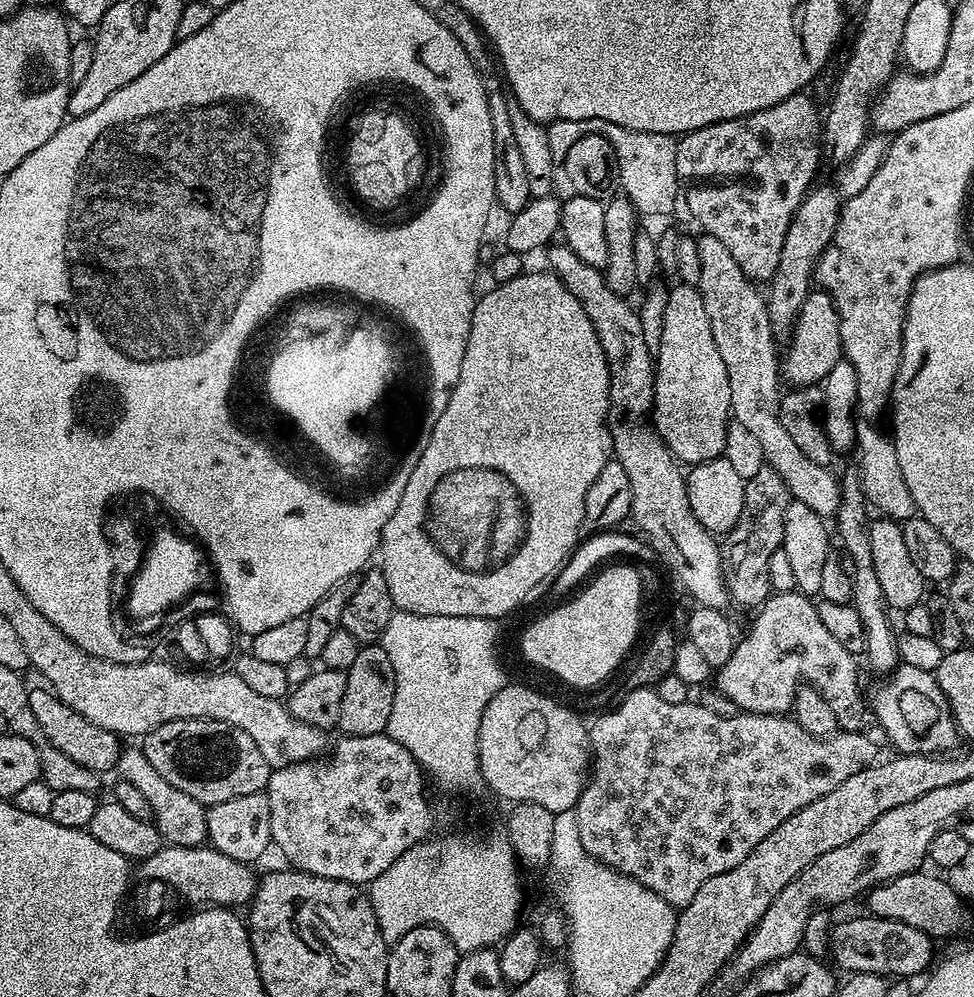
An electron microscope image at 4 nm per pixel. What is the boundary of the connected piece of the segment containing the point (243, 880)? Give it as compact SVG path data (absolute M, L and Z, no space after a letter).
M165 843L158 850L158 854L150 854L150 858L139 861L140 876L145 880L157 880L162 882L173 893L176 892L184 900L196 904L192 906L215 906L218 908L235 909L236 904L247 905L256 892L258 883L257 873L252 873L253 869L246 864L240 864L234 858L226 858L216 848L211 846L201 846L191 848L190 846L178 846L177 844Z

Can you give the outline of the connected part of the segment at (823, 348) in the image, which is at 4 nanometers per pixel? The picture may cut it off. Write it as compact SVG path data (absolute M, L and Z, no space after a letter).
M809 292L806 302L802 302L802 310L798 314L788 342L788 353L785 356L783 353L778 364L787 383L789 380L792 386L804 390L809 387L807 384L819 385L830 374L830 370L834 370L836 363L842 359L842 338L838 310L827 292Z

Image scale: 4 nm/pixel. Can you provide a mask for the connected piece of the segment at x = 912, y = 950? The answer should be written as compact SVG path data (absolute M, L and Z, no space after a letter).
M871 914L863 915L852 916L841 924L839 921L833 927L830 956L836 959L837 969L845 968L845 973L848 974L861 972L889 978L912 978L908 976L923 977L933 967L933 937L914 926L906 926L906 922L894 922Z

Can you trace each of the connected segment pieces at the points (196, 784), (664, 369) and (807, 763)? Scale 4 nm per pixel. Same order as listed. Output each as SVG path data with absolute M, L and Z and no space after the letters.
M221 720L166 722L143 737L142 747L146 758L150 758L150 766L170 786L182 790L182 794L190 794L190 798L205 806L265 791L274 771L246 730L238 730Z
M683 282L677 283L677 288L674 287L668 293L668 301L666 302L666 310L665 310L665 320L664 325L662 326L662 342L660 343L660 352L654 358L654 363L656 365L656 397L654 398L654 402L652 403L652 414L651 421L655 427L656 433L660 435L661 440L664 441L664 445L669 448L672 452L673 456L676 457L677 461L681 465L691 466L693 464L701 464L702 462L706 462L707 460L714 460L724 455L724 443L726 442L726 430L728 429L730 423L730 413L732 411L732 407L730 406L730 378L726 378L726 366L722 362L722 357L718 355L718 346L714 346L714 334L710 334L710 318L706 318L706 306L702 306L702 294L700 293L699 287L694 284L685 284Z
M651 687L636 689L623 698L625 700L617 708L602 713L590 724L590 771L574 809L578 838L584 849L596 860L654 890L654 894L658 894L676 910L684 908L690 902L690 898L698 894L698 886L702 886L706 878L714 878L714 874L726 874L726 870L734 870L734 866L738 866L738 862L743 862L746 854L750 854L750 850L754 850L754 846L758 846L762 838L766 838L774 829L782 826L786 818L790 818L810 802L822 798L822 794L830 794L834 786L842 786L846 778L858 774L858 770L866 770L878 760L875 742L870 737L864 736L863 731L840 730L831 736L815 736L806 734L806 730L802 730L802 726L798 726L794 718L784 714L764 715L744 712L736 714L738 716L719 716L714 709L707 708L704 704L662 702L662 698L658 698L658 694Z

